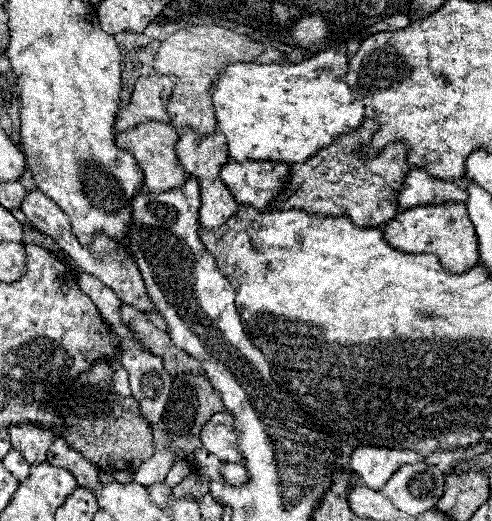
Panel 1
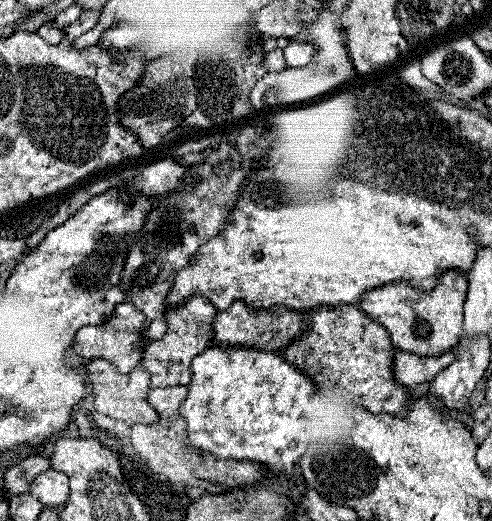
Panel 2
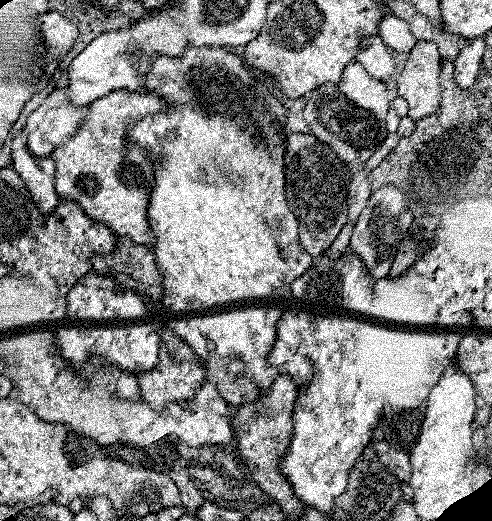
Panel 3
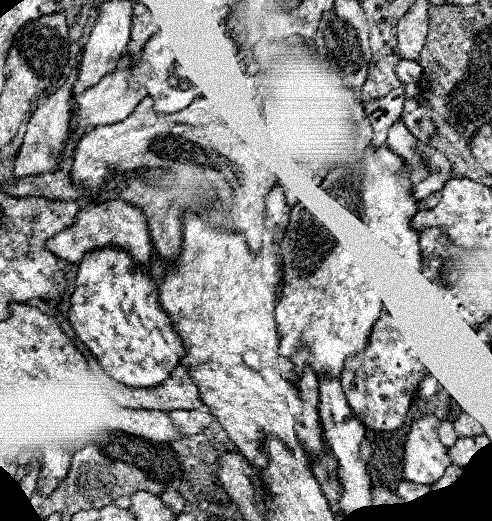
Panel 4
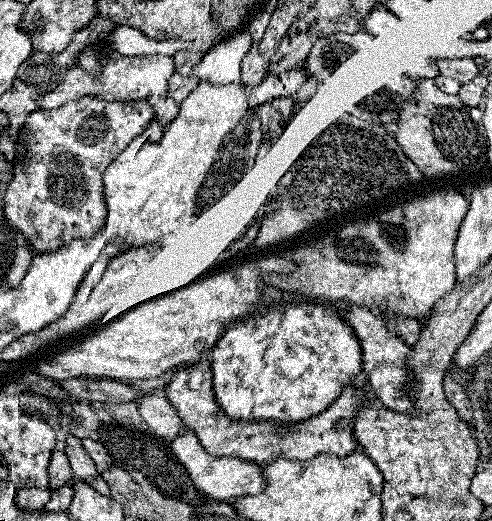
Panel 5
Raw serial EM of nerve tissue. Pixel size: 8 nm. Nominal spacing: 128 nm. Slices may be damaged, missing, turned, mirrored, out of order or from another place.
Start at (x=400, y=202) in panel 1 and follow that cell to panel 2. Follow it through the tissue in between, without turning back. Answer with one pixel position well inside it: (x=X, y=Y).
(x=408, y=370)

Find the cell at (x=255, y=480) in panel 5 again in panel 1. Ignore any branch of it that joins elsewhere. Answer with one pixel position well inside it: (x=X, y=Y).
(x=149, y=92)

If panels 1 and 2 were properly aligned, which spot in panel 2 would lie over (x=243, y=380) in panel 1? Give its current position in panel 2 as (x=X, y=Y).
(x=261, y=128)

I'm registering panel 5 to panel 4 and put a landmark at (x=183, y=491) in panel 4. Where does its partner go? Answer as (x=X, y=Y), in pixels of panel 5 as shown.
(x=87, y=441)

